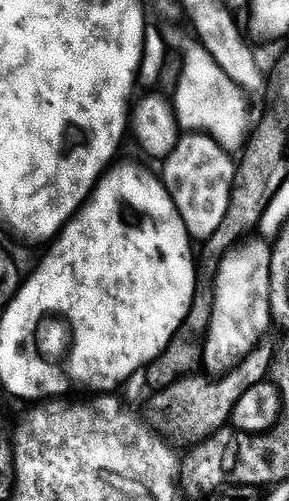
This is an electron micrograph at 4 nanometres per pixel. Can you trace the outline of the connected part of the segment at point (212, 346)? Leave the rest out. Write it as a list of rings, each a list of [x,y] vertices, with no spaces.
[[[251,241],[242,243],[242,251],[234,251],[231,260],[236,269],[225,269],[223,264],[215,268],[216,277],[212,287],[212,305],[206,327],[206,335],[202,349],[198,342],[185,337],[175,338],[169,350],[163,354],[160,362],[147,366],[146,376],[151,388],[161,389],[169,386],[176,379],[176,375],[189,374],[196,365],[202,351],[202,361],[207,374],[222,377],[234,370],[252,351],[256,343],[256,325],[254,323],[254,301],[256,299],[256,277],[264,259],[271,255],[269,246],[258,246]]]

